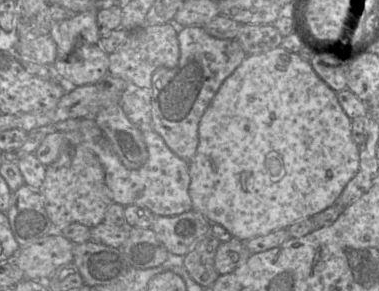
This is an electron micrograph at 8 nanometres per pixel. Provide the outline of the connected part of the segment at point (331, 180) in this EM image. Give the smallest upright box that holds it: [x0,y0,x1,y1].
[189,46,360,242]

